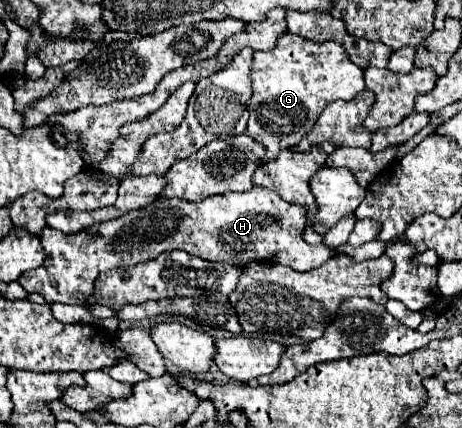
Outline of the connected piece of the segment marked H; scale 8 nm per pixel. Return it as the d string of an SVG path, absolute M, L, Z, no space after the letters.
M251 188L241 194L217 194L209 196L203 202L191 204L183 200L163 200L157 198L153 204L141 210L131 210L115 220L93 224L91 228L77 232L77 234L63 234L55 228L43 228L43 248L45 248L45 262L41 268L35 268L31 272L25 272L19 278L19 284L27 292L37 292L45 298L47 304L85 304L85 298L93 292L93 282L101 272L107 272L111 268L129 268L137 266L141 262L157 258L161 252L171 250L185 250L191 256L199 256L209 262L225 262L233 266L247 266L255 260L267 260L267 262L279 262L285 264L297 272L307 272L313 268L319 268L325 260L333 256L333 250L323 246L311 246L307 244L301 234L307 226L307 216L303 206L287 204L281 196L275 196L275 192L267 192L265 188Z

